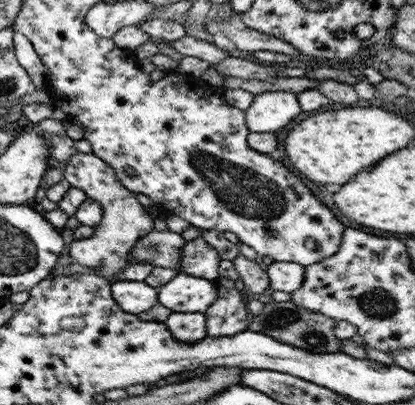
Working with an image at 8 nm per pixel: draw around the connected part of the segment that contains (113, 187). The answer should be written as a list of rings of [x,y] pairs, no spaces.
[[[77,152],[72,155],[66,161],[63,179],[70,186],[80,188],[92,201],[98,202],[103,211],[100,221],[94,227],[93,234],[79,241],[70,242],[68,254],[80,265],[94,268],[97,275],[113,279],[118,273],[122,273],[126,266],[130,265],[129,251],[138,238],[153,229],[153,217],[138,204],[135,194],[128,191],[116,179],[114,170],[91,152]]]

